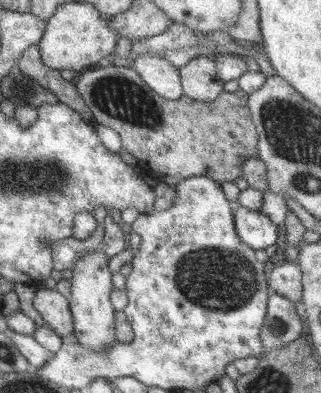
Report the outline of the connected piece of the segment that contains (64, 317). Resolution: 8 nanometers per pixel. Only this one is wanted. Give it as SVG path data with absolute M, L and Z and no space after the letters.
M37 289L34 295L34 308L60 337L73 333L73 319L69 301L55 289Z

